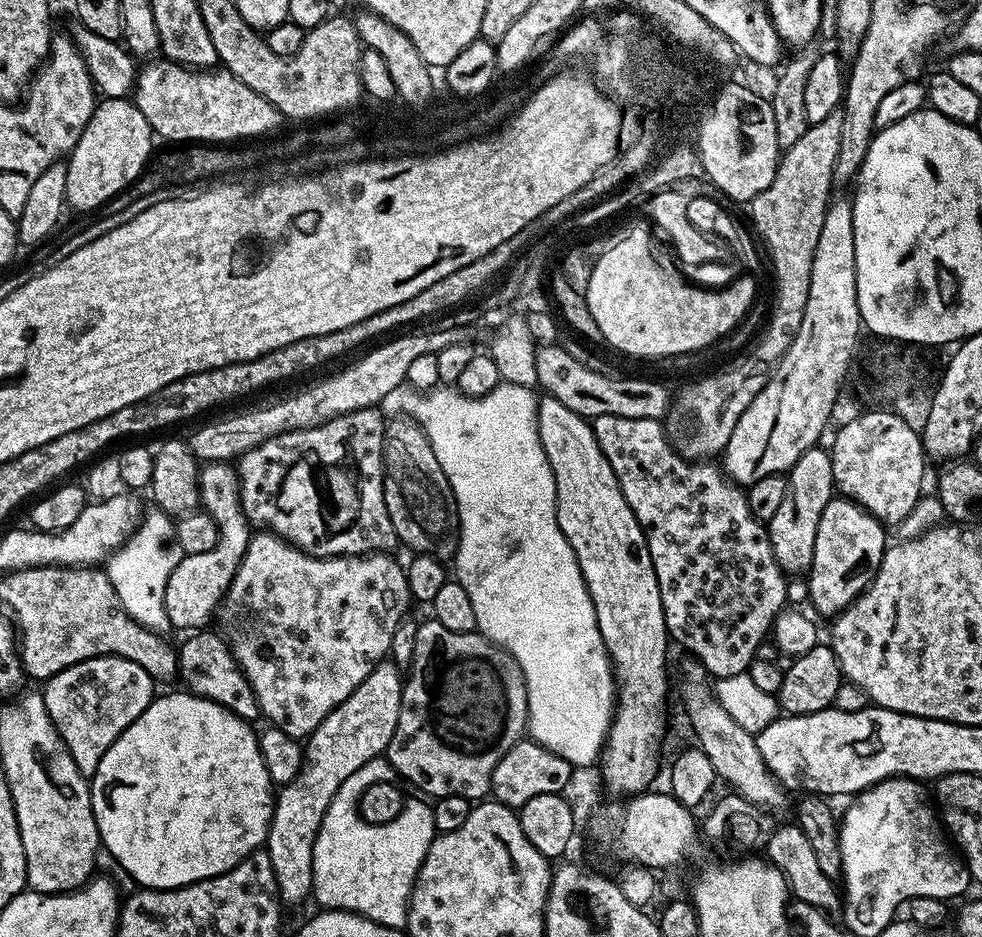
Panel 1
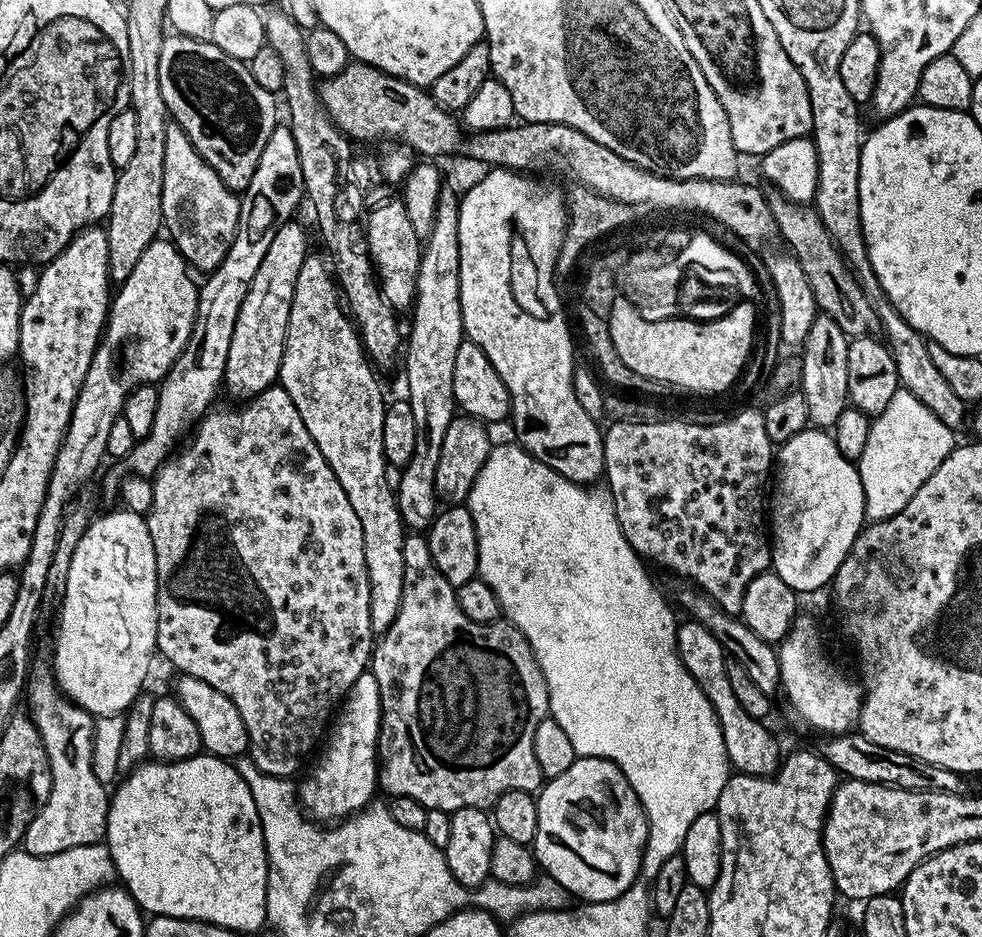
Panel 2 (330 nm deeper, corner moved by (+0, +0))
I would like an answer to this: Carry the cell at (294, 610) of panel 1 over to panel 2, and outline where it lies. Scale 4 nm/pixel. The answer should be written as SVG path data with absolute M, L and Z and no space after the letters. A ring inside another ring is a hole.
M273 386L241 404L244 404L241 408L217 407L209 411L183 445L184 453L177 460L165 462L152 480L152 508L146 519L156 559L156 647L159 655L164 655L177 668L177 673L193 676L206 682L206 686L214 686L214 690L222 690L238 706L238 714L246 722L247 755L252 757L258 770L271 776L292 778L300 767L305 767L304 759L313 755L312 747L321 743L350 686L369 667L372 658L374 633L370 626L370 586L366 553L362 550L362 522L358 522L358 514L354 514L342 482L334 478L334 470L322 458L322 450L310 438L298 406L290 402L290 394L284 388Z

